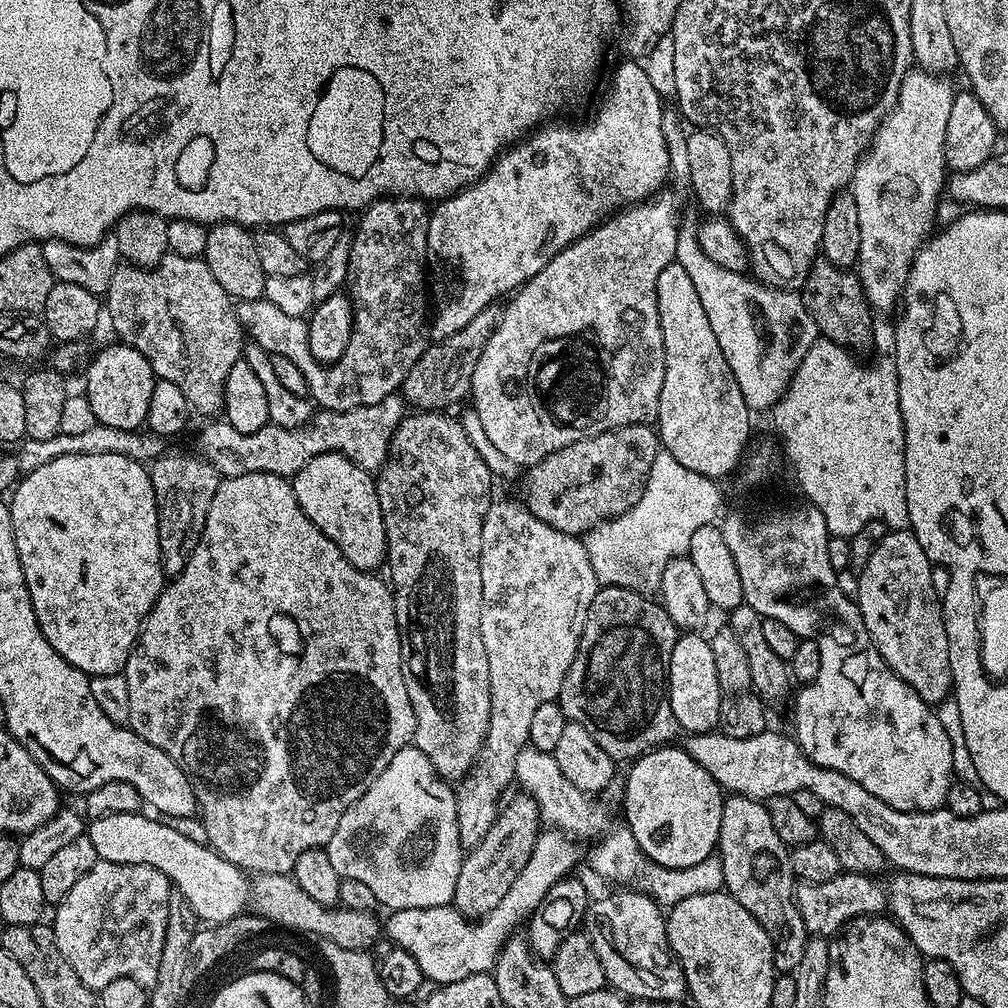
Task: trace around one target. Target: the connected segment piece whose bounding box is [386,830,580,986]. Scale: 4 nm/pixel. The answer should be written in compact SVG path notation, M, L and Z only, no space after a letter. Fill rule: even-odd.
M559 830L541 831L522 874L518 874L514 886L506 890L506 898L502 898L490 914L469 920L455 906L446 904L433 908L398 908L386 920L387 939L395 947L406 950L406 954L422 966L425 980L431 980L436 986L462 982L462 978L470 978L474 974L491 973L504 944L519 929L516 927L527 921L546 894L550 894L550 888L565 879L571 873L568 871L579 862L580 852L576 844L575 839Z

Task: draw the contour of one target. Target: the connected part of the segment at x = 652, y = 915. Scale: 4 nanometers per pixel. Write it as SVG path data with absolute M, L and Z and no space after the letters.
M639 890L593 899L582 928L594 946L594 954L598 954L598 962L602 962L605 981L615 991L636 1000L685 999L688 983L668 941L665 909L655 900Z

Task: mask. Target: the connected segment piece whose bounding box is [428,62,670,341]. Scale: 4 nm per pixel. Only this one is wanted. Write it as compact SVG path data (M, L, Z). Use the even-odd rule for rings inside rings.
M628 63L632 64L620 64L613 70L612 81L609 82L608 89L604 92L604 101L589 120L584 120L581 124L568 124L565 128L555 128L555 123L552 122L545 123L525 136L520 143L513 144L507 149L477 184L471 184L469 188L464 188L453 196L447 196L431 209L428 218L428 268L430 269L430 300L434 305L434 311L430 316L430 336L433 341L450 338L450 334L458 334L462 326L470 326L470 322L474 322L474 318L478 318L478 314L482 314L486 306L497 303L501 299L499 296L507 297L517 288L521 288L563 248L583 238L587 232L592 231L597 224L607 220L617 210L653 199L669 183L667 146L662 134L662 114L666 104L660 99L657 90L654 90L653 83L647 78L643 63Z

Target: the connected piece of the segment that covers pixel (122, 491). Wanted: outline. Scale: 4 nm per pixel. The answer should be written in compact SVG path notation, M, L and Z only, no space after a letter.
M66 454L62 458L54 458L54 462L46 462L46 466L38 466L38 470L27 473L15 485L10 496L10 507L14 542L18 558L22 562L22 574L30 590L34 618L38 618L38 626L46 642L50 642L50 646L54 646L54 650L62 654L66 662L70 662L70 666L82 670L90 678L98 674L123 672L124 664L130 658L132 647L136 644L140 627L144 625L148 611L154 606L166 583L158 546L158 510L149 469L141 461L131 460L122 454Z

